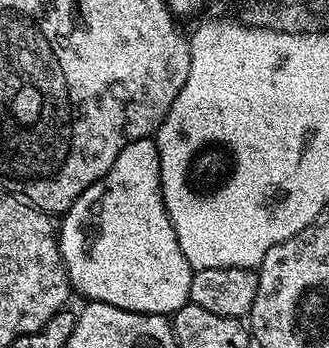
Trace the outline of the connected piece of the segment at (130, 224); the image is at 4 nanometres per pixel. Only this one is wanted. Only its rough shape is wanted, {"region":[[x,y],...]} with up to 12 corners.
{"region":[[153,139],[61,217],[71,289],[169,317],[195,269]]}

